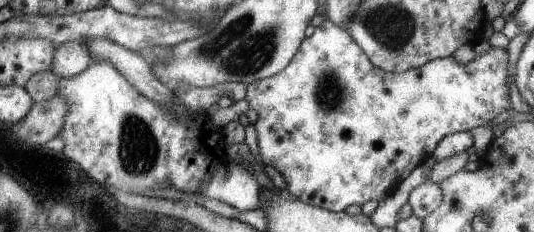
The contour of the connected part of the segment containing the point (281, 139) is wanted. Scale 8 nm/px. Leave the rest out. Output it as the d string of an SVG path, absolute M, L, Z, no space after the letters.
M328 19L321 22L314 29L311 36L304 37L299 44L296 54L290 62L279 73L272 76L252 81L246 85L245 99L249 107L256 110L256 121L253 124L256 134L256 146L260 158L265 166L271 166L279 172L285 180L288 189L287 194L298 198L301 202L312 204L323 210L340 212L344 211L349 205L363 205L369 200L382 200L414 170L420 162L424 162L431 156L436 143L444 138L444 135L458 131L470 131L471 129L486 124L498 114L510 110L510 97L507 78L508 54L504 48L490 48L484 54L478 54L468 64L457 64L452 56L441 59L432 59L419 67L408 69L401 73L389 73L381 71L375 67L368 58L365 57L362 49L352 40L352 37L339 26L332 24Z

